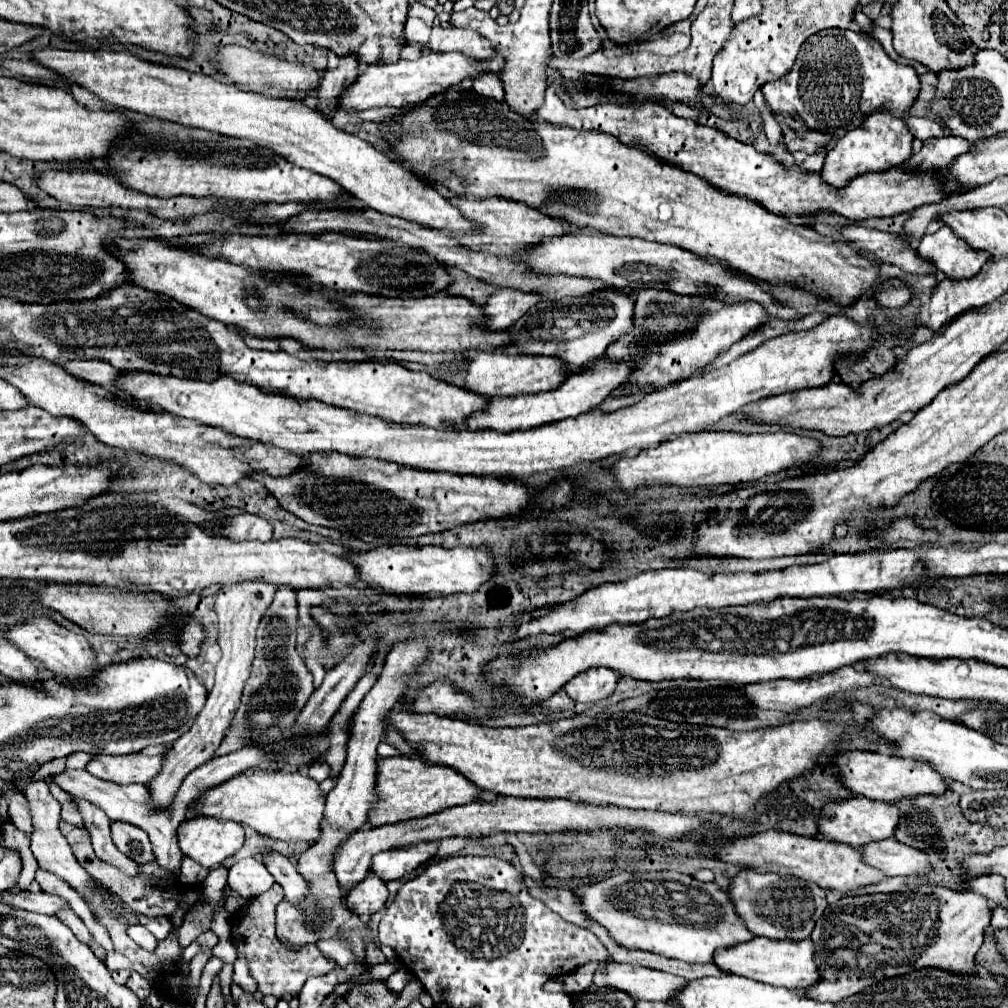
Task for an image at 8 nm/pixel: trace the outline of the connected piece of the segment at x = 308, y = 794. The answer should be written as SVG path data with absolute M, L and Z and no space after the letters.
M246 769L236 777L210 787L196 801L190 803L190 809L218 819L232 819L240 825L254 829L260 835L284 841L306 841L314 843L320 837L320 821L324 813L324 795L316 781L298 771L270 771L270 769Z

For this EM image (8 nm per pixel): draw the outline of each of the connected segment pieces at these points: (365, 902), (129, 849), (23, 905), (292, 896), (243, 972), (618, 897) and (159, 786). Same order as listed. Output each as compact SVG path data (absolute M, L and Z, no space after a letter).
M370 871L346 895L348 895L346 897L348 909L358 913L360 917L366 917L366 915L372 915L384 907L384 903L388 899L388 889L386 889L386 883L376 873Z
M112 823L112 841L118 847L118 851L134 859L136 863L154 861L148 835L140 827L128 823Z
M4 891L2 901L6 905L16 907L16 909L26 909L26 911L32 911L32 913L42 913L42 915L56 915L60 909L66 909L68 907L68 903L62 897L48 895L44 891L40 891L40 893L20 891L16 895Z
M266 851L262 855L262 859L264 859L268 871L274 875L276 883L282 885L284 897L288 901L298 901L302 895L308 893L308 883L300 877L300 873L296 871L294 863L288 857L284 857L278 851Z
M241 954L234 962L234 973L232 981L238 983L244 991L254 992L257 989L257 982L251 977L246 959Z
M676 871L620 873L578 887L574 897L582 913L602 925L620 947L650 951L670 959L710 963L716 949L754 937L732 909L726 891L716 883L702 883Z
M244 581L242 585L226 585L216 595L216 613L220 619L218 645L222 647L222 659L216 665L216 683L212 691L208 693L206 705L196 717L192 729L184 733L176 743L172 743L172 753L164 755L164 765L160 773L152 781L148 781L148 793L150 793L148 811L150 813L168 811L186 775L194 771L198 765L202 765L204 761L212 759L214 751L222 743L224 733L230 727L230 721L234 719L234 713L240 705L244 683L250 677L256 627L272 603L274 591L276 591L276 585L268 585L264 581Z

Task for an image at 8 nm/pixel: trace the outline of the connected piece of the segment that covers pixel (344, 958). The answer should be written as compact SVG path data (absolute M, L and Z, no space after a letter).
M342 939L318 941L316 945L320 947L320 951L322 951L326 957L334 959L338 965L348 965L348 963L354 961L354 955L352 955L352 951L348 949L348 943L344 943Z

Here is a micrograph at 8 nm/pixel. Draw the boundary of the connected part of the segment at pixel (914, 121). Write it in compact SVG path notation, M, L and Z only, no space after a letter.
M908 117L906 125L908 125L908 131L914 137L922 139L922 141L926 141L930 137L942 137L944 135L944 129L936 121L932 121L928 117Z

